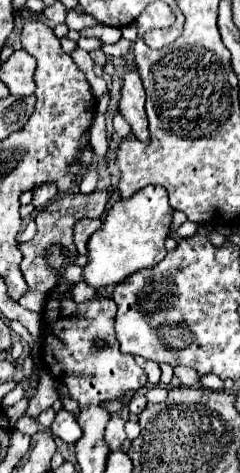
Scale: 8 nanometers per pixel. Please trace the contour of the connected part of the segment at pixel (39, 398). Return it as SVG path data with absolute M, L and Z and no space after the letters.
M40 368L40 382L36 388L36 394L30 400L30 406L26 408L24 416L36 418L42 410L48 410L56 400L58 400L58 390L56 390L56 380L52 374L48 374L46 368Z

